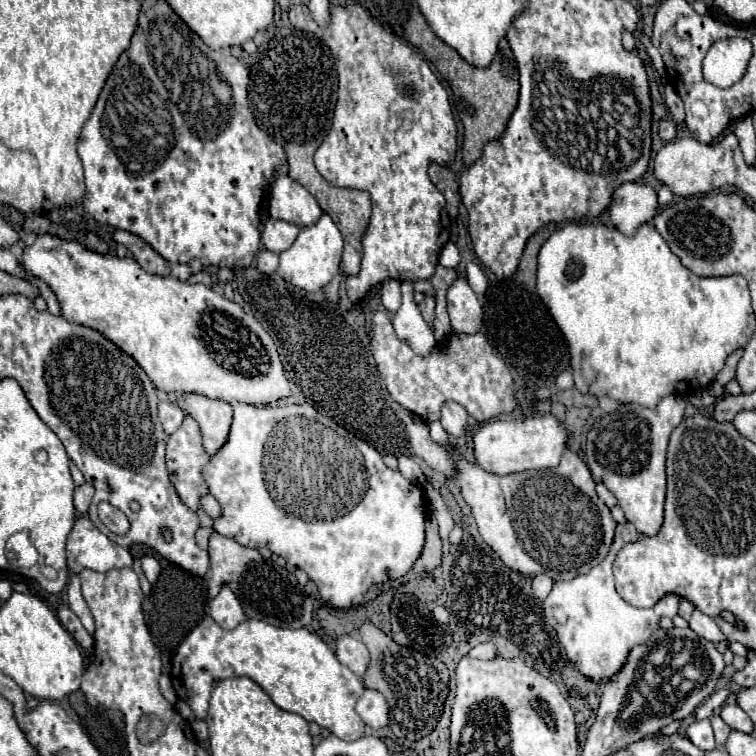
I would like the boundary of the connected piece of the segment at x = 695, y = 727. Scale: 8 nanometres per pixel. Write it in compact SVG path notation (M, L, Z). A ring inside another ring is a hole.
M702 719L702 721L694 721L690 727L688 727L688 739L704 749L704 751L712 751L716 749L716 741L714 741L714 733L712 733L712 727L710 727L710 719Z

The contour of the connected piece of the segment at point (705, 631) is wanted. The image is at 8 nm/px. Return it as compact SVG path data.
M694 609L694 615L692 615L692 619L690 619L690 629L696 631L700 637L712 641L712 643L720 643L720 641L724 639L724 633L718 629L716 621L714 621L712 617L704 615L704 613L698 611L698 609Z

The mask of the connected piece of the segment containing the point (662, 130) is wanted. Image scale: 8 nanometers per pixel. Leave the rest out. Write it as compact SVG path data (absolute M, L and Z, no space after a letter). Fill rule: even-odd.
M660 119L660 123L658 123L658 135L662 137L664 143L672 141L676 137L676 125L670 119Z

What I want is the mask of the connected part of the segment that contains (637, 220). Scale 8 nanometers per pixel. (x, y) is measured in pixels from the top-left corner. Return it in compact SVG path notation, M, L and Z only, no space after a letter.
M622 183L612 193L612 203L608 207L612 225L624 233L634 235L638 227L652 221L658 209L656 191L642 183Z

